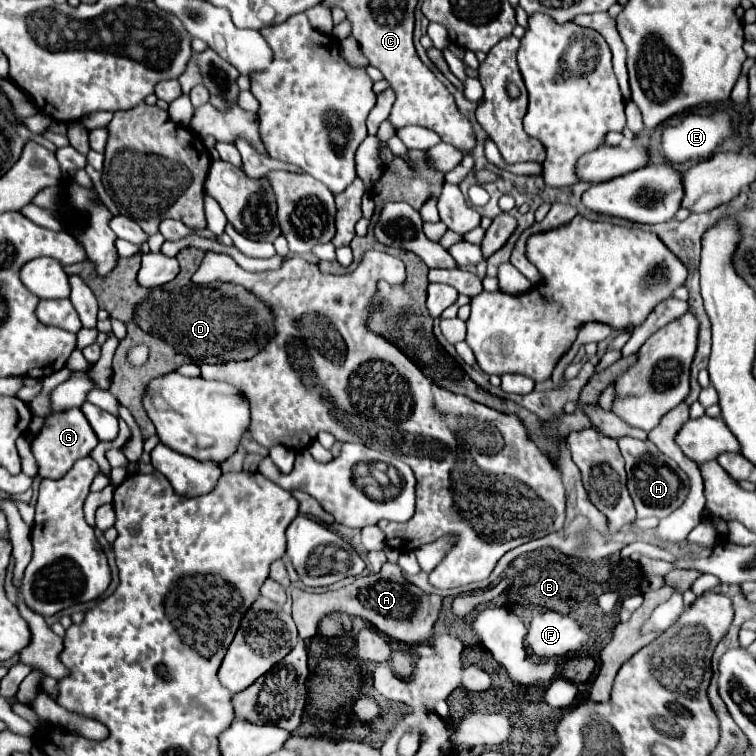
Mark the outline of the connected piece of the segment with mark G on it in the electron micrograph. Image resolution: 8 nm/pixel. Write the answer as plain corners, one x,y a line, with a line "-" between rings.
80,408
66,410
64,414
54,414
52,418
46,420
40,434
30,442
32,454
38,464
38,476
52,480
62,478
74,466
74,462
88,456
96,444
98,444
98,436
94,434
94,430
90,430
90,424
86,422

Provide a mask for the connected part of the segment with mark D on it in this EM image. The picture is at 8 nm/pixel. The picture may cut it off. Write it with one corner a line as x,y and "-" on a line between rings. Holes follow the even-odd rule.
190,246
180,250
180,254
176,256
180,262
180,274
160,288
142,288
136,282
136,256
120,258
118,266
108,276
98,276
90,262
64,266
68,274
78,274
90,286
102,310
106,310
112,318
120,318
128,326
128,334
120,340
120,346
116,348
114,354
112,362
114,376
110,392
122,406
130,410
136,424
140,426
144,440
154,434
154,424
150,422
150,418
142,408
142,392
148,380
174,372
182,364
200,366
200,364
248,360
258,350
262,350
262,346
270,340
274,332
270,310
246,288
228,282
194,286
190,278
202,264
204,254
206,252
198,248
192,248
190,252
-
140,342
150,348
150,360
140,368
132,368
124,360
124,354
134,344

